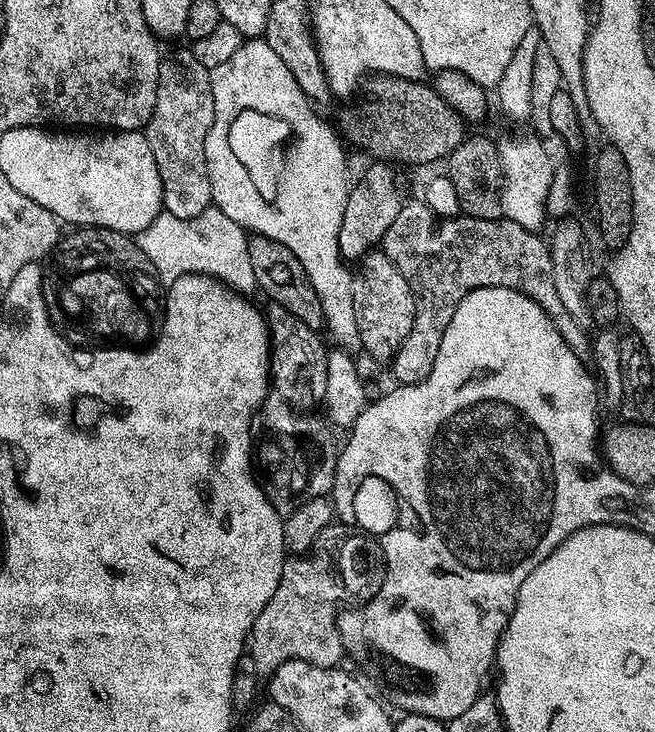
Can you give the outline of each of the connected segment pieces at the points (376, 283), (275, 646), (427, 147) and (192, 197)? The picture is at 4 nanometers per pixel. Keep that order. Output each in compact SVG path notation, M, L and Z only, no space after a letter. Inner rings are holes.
M370 250L361 257L358 267L360 270L357 269L353 282L353 300L361 349L378 360L388 362L413 329L416 300L395 261L389 259L382 250Z
M329 536L317 537L315 550L285 559L278 590L274 590L274 598L266 602L262 614L258 614L254 622L250 655L261 677L271 677L272 672L287 660L305 660L323 668L334 668L341 663L340 659L345 659L346 649L337 624L344 600L339 586L342 576L328 549L332 544Z
M376 74L363 85L364 116L356 116L349 122L348 136L362 151L369 152L373 161L392 162L397 156L404 164L432 164L451 156L452 151L466 139L466 121L436 93L431 83L424 83Z
M191 50L165 55L160 62L158 94L154 102L154 114L148 119L146 135L158 174L162 178L163 211L174 214L174 218L194 218L202 210L213 207L210 174L206 170L206 134L214 122L214 94L212 93L212 73Z

